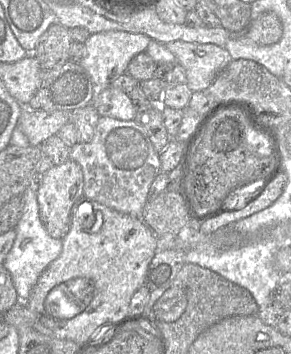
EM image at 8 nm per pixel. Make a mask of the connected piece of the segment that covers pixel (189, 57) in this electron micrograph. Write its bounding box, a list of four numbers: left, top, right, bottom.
[165,41,232,92]

